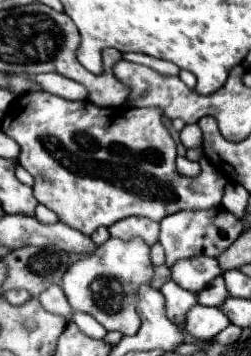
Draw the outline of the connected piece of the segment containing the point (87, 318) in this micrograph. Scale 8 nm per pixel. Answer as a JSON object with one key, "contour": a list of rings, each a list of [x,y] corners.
{"contour":[[[75,313],[73,315],[73,323],[77,323],[77,327],[87,335],[87,337],[93,337],[93,339],[103,339],[105,337],[105,329],[103,325],[99,325],[91,315],[87,313]]]}

